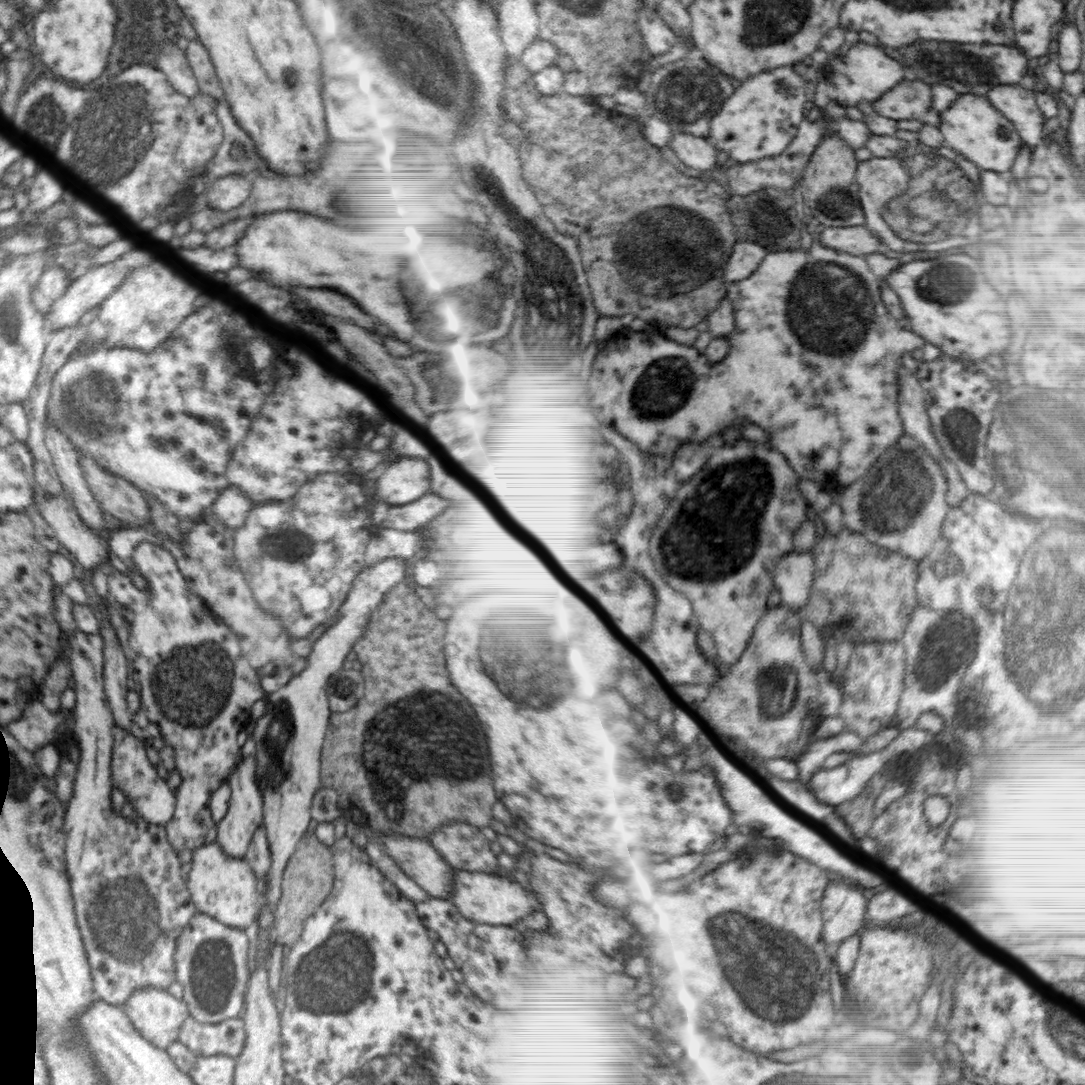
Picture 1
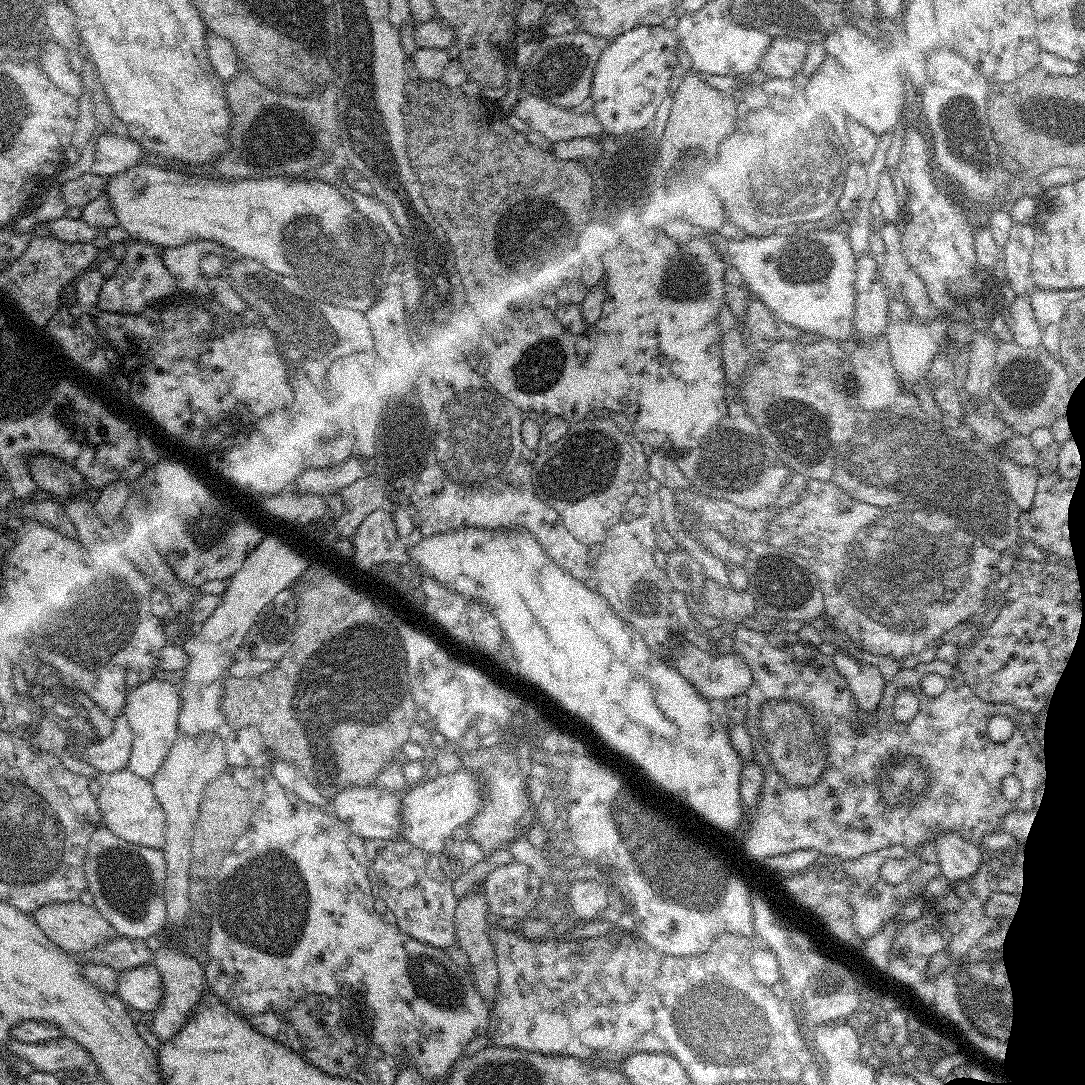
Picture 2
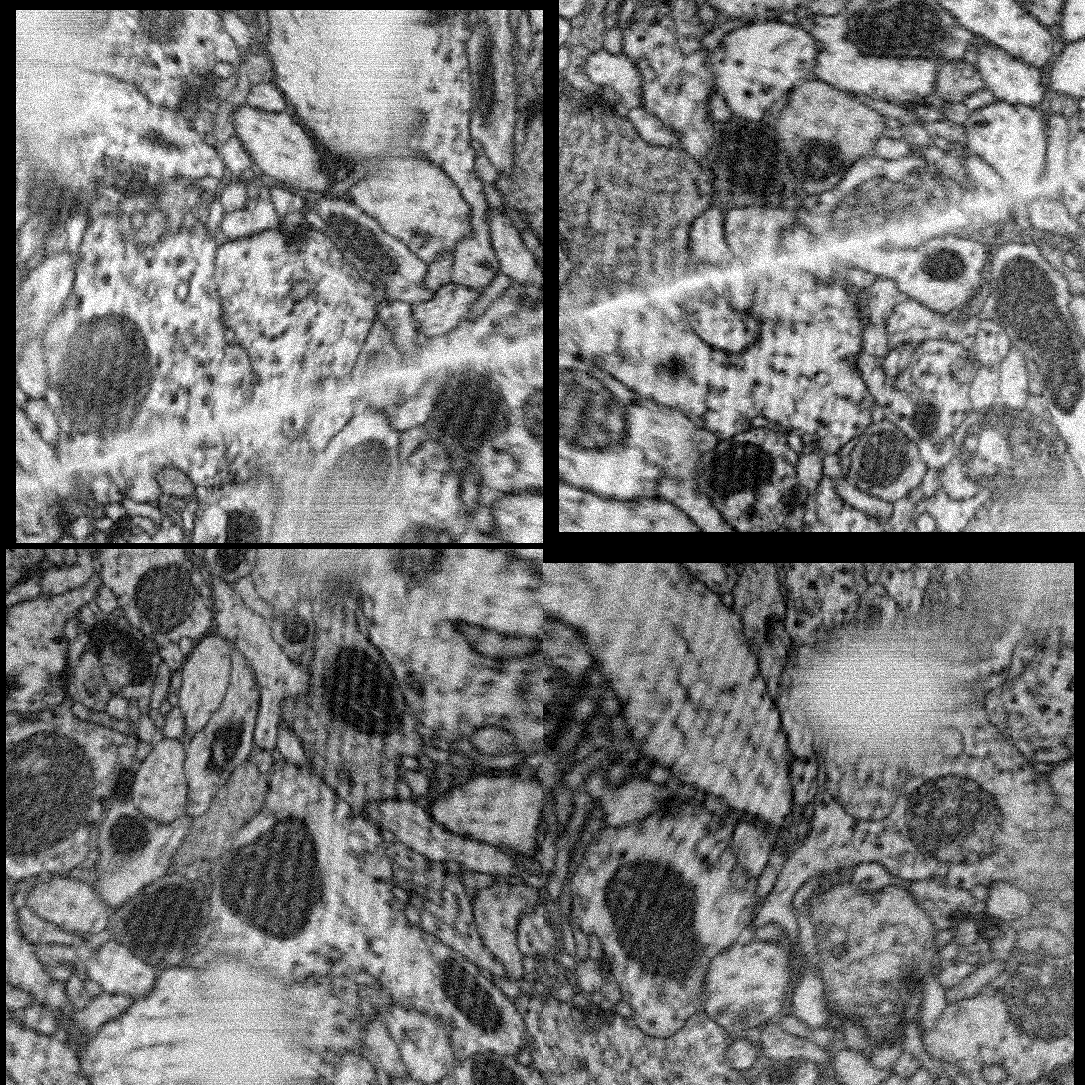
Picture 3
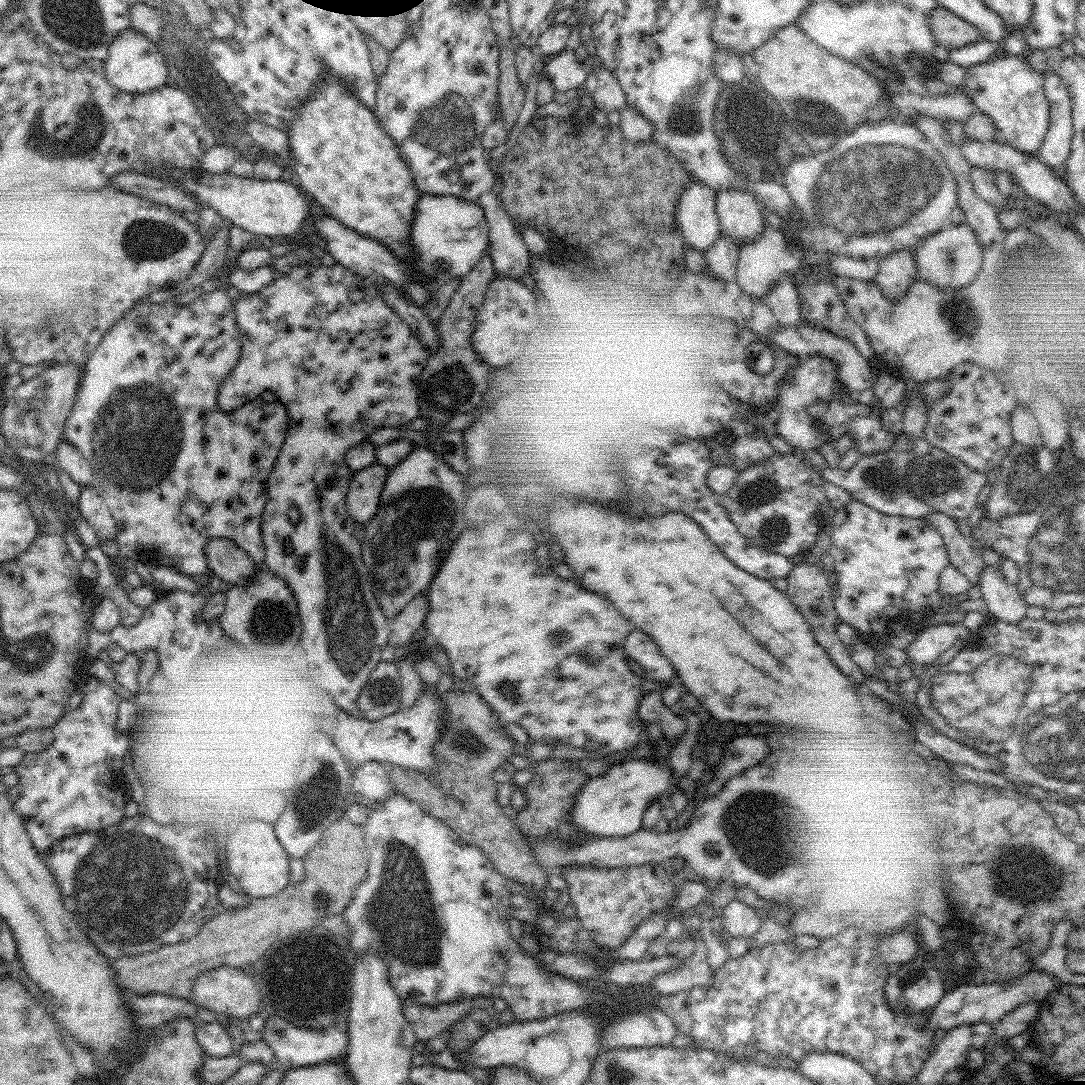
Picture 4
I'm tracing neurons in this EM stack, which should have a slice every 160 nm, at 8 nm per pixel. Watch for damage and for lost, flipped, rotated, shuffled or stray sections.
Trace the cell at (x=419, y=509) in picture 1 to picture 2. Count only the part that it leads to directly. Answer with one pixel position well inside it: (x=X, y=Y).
(x=340, y=477)

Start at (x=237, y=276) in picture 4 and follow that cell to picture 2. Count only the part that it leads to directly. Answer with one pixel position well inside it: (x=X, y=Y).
(x=141, y=277)

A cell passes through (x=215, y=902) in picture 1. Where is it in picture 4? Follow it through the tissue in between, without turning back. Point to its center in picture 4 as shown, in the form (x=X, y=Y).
(x=258, y=862)

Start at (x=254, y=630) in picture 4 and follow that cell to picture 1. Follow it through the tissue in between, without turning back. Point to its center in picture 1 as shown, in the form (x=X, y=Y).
(x=301, y=557)

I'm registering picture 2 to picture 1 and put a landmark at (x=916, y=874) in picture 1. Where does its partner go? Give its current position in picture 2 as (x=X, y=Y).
(x=819, y=798)

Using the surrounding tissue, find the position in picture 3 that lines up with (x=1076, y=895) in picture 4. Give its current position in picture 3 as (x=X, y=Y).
(x=944, y=993)

